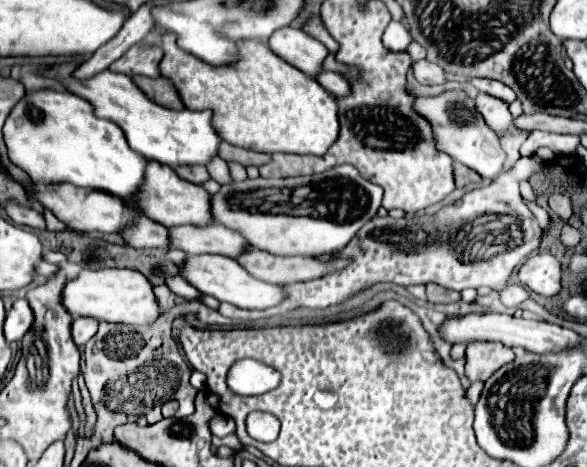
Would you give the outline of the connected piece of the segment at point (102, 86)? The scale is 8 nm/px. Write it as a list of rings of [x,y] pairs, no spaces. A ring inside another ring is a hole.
[[[76,65],[52,67],[48,75],[60,79],[70,91],[90,101],[98,117],[114,121],[124,131],[130,149],[144,155],[148,161],[158,161],[176,169],[180,165],[208,165],[218,155],[222,139],[212,125],[212,111],[172,111],[162,107],[148,99],[128,75],[112,73],[110,69],[94,75],[92,79],[86,79],[84,83],[72,83],[72,79],[68,79],[72,67]]]

